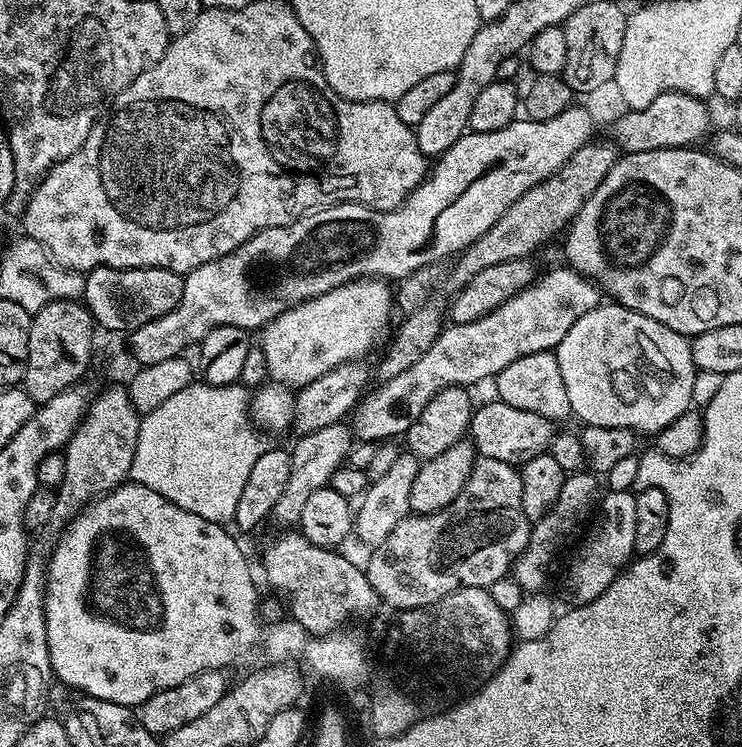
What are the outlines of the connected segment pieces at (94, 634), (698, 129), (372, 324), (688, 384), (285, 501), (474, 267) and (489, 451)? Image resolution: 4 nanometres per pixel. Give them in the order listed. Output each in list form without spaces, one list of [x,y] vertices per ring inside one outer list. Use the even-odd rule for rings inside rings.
[[[125,482],[112,492],[108,492],[103,498],[92,501],[87,508],[84,508],[72,519],[65,527],[64,531],[59,533],[56,549],[51,549],[48,558],[48,575],[44,581],[44,609],[46,610],[46,640],[48,649],[50,650],[50,662],[52,663],[52,675],[57,681],[60,680],[68,688],[77,688],[77,693],[93,696],[99,700],[106,702],[114,702],[115,704],[125,704],[127,708],[135,709],[137,706],[144,704],[158,690],[166,690],[170,686],[178,686],[182,682],[186,682],[190,678],[194,678],[194,674],[205,672],[206,670],[228,670],[228,667],[235,662],[236,659],[244,660],[256,647],[260,644],[260,600],[256,597],[256,584],[252,581],[252,572],[248,569],[248,560],[244,557],[242,549],[236,545],[234,537],[228,533],[229,529],[222,524],[215,524],[206,518],[198,518],[198,514],[190,514],[190,510],[182,510],[182,506],[174,506],[174,502],[170,502],[166,498],[162,498],[162,494],[154,494],[154,490],[146,490],[146,486]]]
[[[662,93],[646,109],[628,111],[611,125],[615,143],[625,153],[662,150],[663,148],[691,148],[699,145],[700,139],[709,135],[713,127],[712,116],[708,113],[707,103],[703,99],[686,93]]]
[[[365,276],[362,280],[351,280],[321,296],[310,298],[274,318],[265,324],[258,336],[258,347],[266,354],[266,366],[269,377],[277,384],[287,384],[293,390],[306,387],[314,378],[326,374],[347,360],[367,357],[371,348],[383,345],[389,339],[388,323],[394,313],[394,292],[389,281],[374,276]]]
[[[602,302],[590,314],[582,314],[566,331],[554,353],[570,398],[571,415],[580,419],[581,425],[631,428],[637,434],[657,434],[693,407],[691,395],[698,369],[692,357],[691,339],[621,304]]]
[[[341,422],[334,426],[326,426],[322,430],[314,430],[314,434],[306,434],[297,439],[296,445],[291,445],[290,475],[282,495],[278,497],[278,506],[274,506],[271,519],[277,520],[284,530],[292,530],[299,525],[302,509],[306,501],[317,490],[329,487],[334,470],[338,470],[348,459],[348,454],[354,445],[354,433],[347,423]]]
[[[591,142],[582,146],[570,159],[545,182],[531,187],[522,198],[518,198],[510,209],[482,236],[475,240],[457,257],[452,270],[453,289],[464,288],[475,274],[487,267],[496,266],[499,262],[525,259],[542,243],[560,233],[571,223],[578,210],[598,190],[602,178],[610,174],[610,168],[618,159],[618,148],[615,143],[597,144]]]
[[[492,398],[489,404],[475,409],[472,414],[470,439],[476,445],[477,453],[486,458],[498,458],[498,462],[506,462],[522,466],[530,458],[543,456],[552,445],[554,435],[553,421],[540,414],[530,413],[506,402]]]

